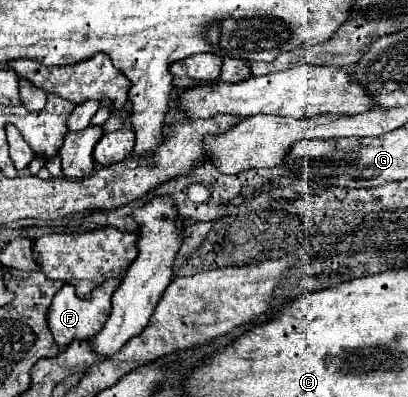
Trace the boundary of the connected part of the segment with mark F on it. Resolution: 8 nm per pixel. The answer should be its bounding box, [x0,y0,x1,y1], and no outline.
[46,277,122,349]

